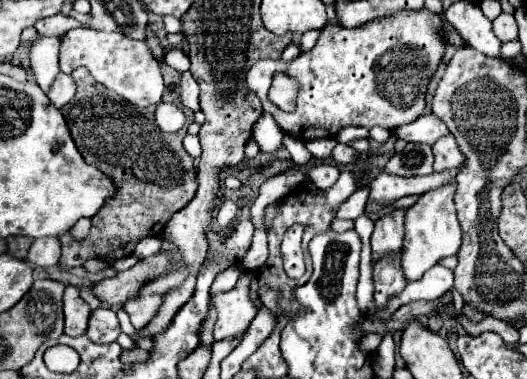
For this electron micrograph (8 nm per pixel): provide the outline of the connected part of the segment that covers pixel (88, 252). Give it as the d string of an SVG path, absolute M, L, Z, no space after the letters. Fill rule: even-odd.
M84 66L76 68L72 78L78 90L62 108L62 114L86 164L102 170L114 182L116 194L92 216L92 228L84 240L74 240L70 230L60 236L60 264L68 268L82 266L88 258L112 262L130 256L142 238L160 236L168 220L182 210L198 190L192 158L182 148L186 128L194 122L188 108L184 108L184 128L174 134L164 134L154 122L154 108L130 106L112 90L100 86Z

